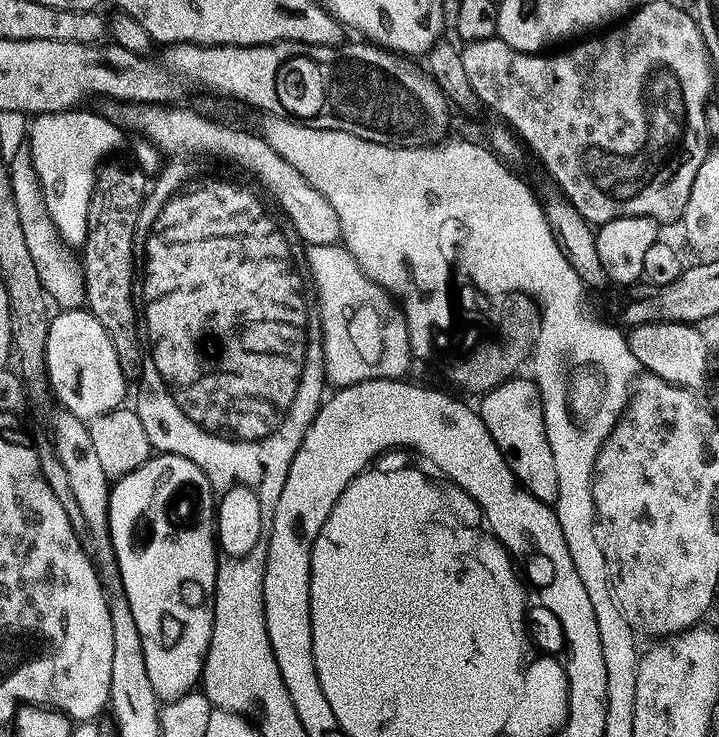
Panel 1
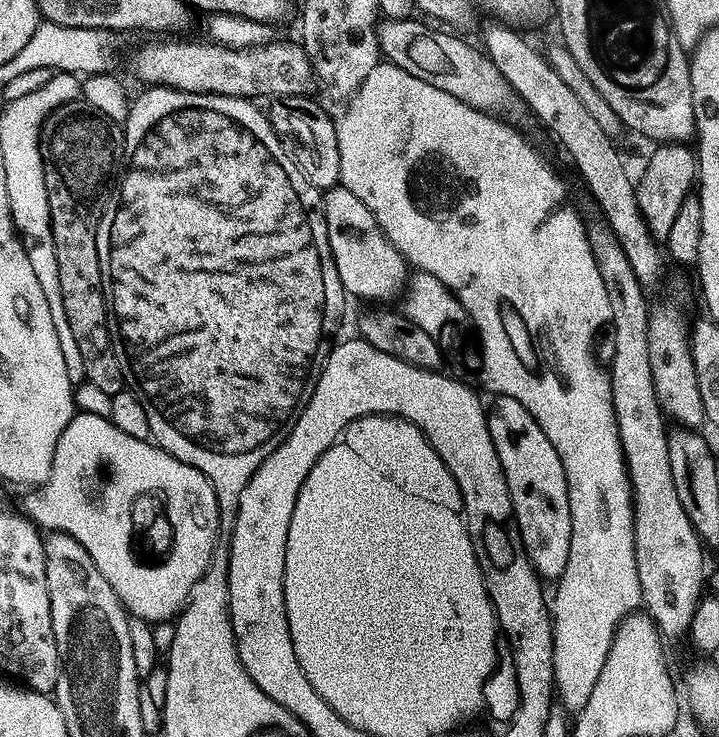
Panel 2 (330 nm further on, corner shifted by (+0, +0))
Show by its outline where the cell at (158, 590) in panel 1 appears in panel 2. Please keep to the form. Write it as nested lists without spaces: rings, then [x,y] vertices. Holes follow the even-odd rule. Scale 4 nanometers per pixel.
[[[77,411],[72,421],[66,426],[66,430],[62,430],[62,438],[58,438],[58,446],[54,446],[54,462],[50,466],[48,479],[35,490],[25,492],[28,493],[24,496],[23,515],[27,516],[37,529],[43,530],[45,533],[65,532],[70,538],[80,542],[86,550],[86,554],[90,554],[94,566],[98,566],[102,578],[106,578],[106,582],[110,582],[110,586],[121,604],[137,620],[155,622],[155,620],[169,619],[168,621],[171,621],[179,613],[188,600],[190,590],[204,577],[208,563],[212,561],[212,554],[218,547],[216,535],[222,532],[218,498],[214,494],[214,486],[206,478],[206,474],[202,474],[194,466],[174,458],[170,453],[163,452],[155,443],[130,438],[130,434],[122,434],[122,430],[118,430],[118,426],[114,426],[107,415],[101,413],[99,416],[96,412]]]

